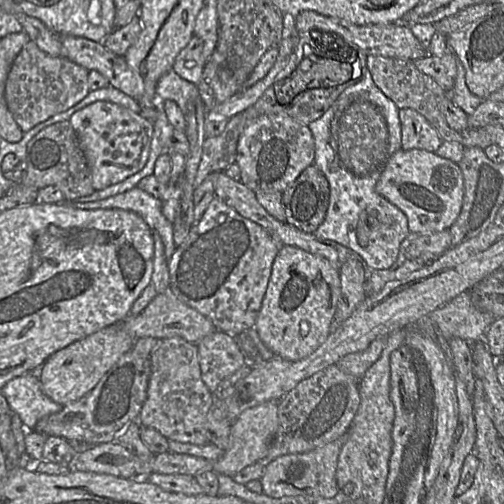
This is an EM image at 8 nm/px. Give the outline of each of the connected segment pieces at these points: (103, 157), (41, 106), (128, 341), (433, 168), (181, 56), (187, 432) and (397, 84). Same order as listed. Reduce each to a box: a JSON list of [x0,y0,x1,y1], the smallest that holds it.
[[69,101,154,190],[5,42,90,133],[36,322,134,406],[376,149,464,234],[172,36,208,84],[138,337,213,445],[367,55,493,149]]

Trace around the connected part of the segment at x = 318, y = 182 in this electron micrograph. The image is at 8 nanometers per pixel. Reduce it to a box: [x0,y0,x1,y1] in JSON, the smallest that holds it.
[282,165,330,233]

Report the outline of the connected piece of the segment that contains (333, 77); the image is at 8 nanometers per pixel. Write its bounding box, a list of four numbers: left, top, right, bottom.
[274,53,353,104]

